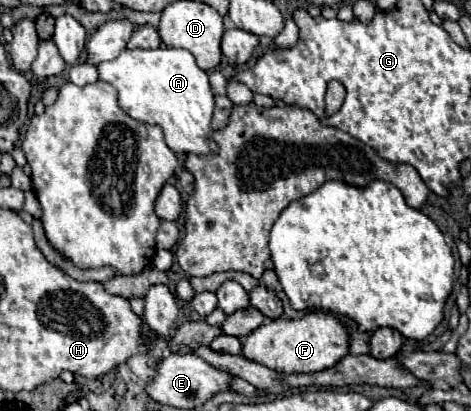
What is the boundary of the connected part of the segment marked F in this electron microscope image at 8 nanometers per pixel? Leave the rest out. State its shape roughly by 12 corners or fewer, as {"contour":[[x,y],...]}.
{"contour":[[331,313],[267,321],[243,357],[279,373],[323,371],[349,353]]}

